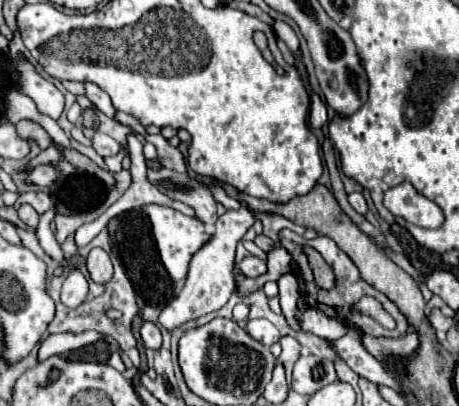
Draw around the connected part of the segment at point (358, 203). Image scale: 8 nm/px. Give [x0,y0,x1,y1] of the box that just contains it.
[348,192,368,214]

